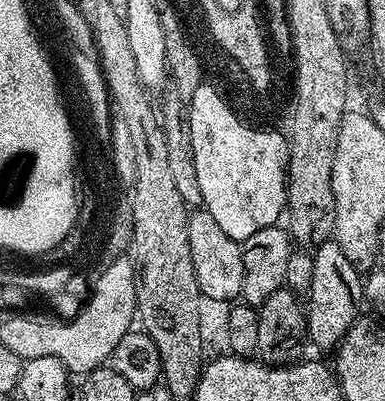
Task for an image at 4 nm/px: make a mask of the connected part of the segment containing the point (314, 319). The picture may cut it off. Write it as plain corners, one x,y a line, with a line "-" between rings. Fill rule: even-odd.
334,239
318,245
313,252
313,282
309,299
306,301
306,335
321,351
327,354
334,353
345,338
345,334
360,319
359,304
363,299
364,277
360,269
355,267
349,258
345,258
345,250
335,243

